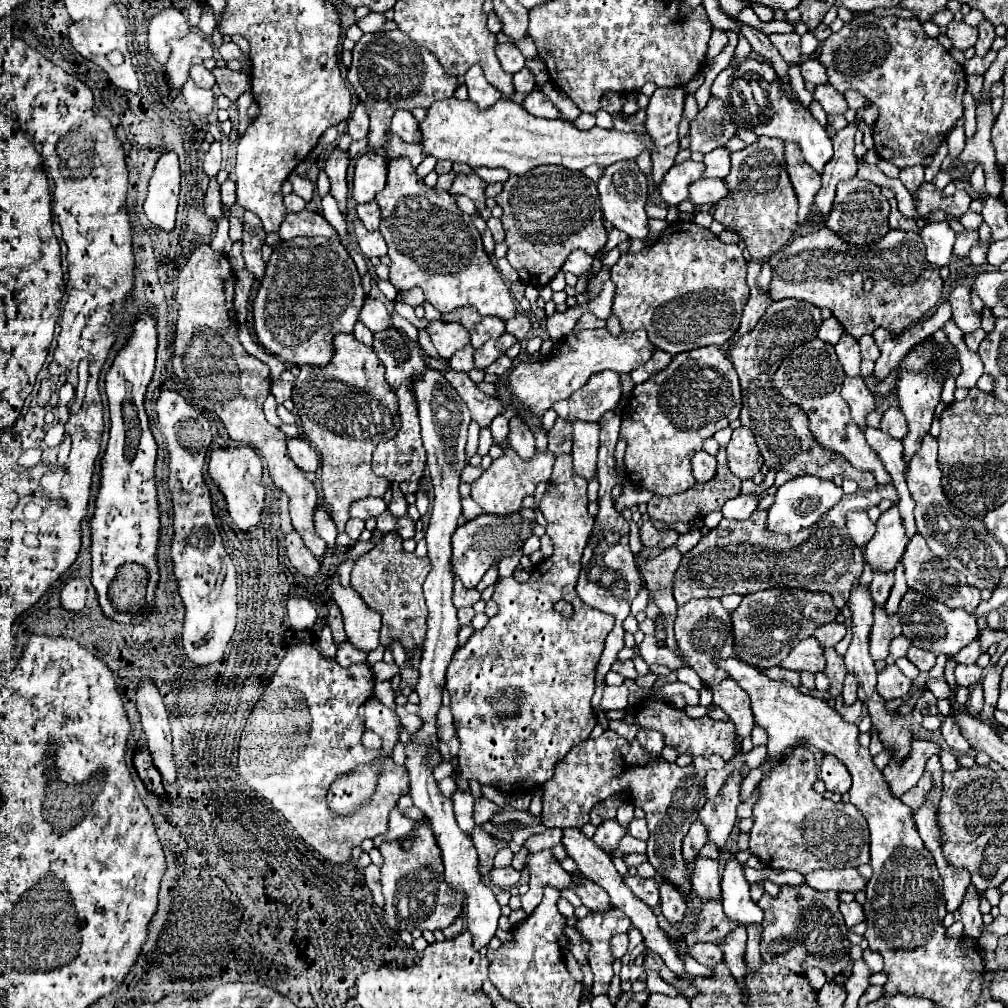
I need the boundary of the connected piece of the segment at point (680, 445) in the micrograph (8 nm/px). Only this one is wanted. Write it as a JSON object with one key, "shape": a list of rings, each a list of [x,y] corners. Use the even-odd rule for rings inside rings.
{"shape":[[[700,347],[688,353],[680,353],[672,359],[670,367],[654,375],[652,379],[634,387],[628,407],[624,411],[620,433],[626,437],[626,477],[632,485],[654,491],[656,495],[674,495],[680,491],[688,491],[696,479],[692,475],[690,459],[702,451],[706,439],[714,437],[718,429],[728,427],[732,421],[740,417],[742,395],[736,371],[732,361],[722,353],[720,347]]]}

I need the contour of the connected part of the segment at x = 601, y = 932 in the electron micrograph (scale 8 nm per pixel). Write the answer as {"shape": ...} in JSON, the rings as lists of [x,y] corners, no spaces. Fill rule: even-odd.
{"shape":[[[610,907],[606,911],[590,911],[586,917],[576,921],[576,929],[580,931],[582,939],[590,943],[588,961],[594,973],[590,995],[606,995],[614,977],[614,957],[610,953],[610,939],[618,933],[626,933],[630,929],[630,921],[620,909]]]}

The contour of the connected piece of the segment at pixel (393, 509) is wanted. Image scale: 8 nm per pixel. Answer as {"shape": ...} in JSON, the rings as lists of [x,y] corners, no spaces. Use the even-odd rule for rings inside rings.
{"shape":[[[392,485],[392,501],[390,501],[390,505],[388,505],[388,511],[392,513],[392,515],[396,515],[396,517],[404,517],[406,513],[408,513],[408,503],[406,503],[406,499],[404,499],[404,493],[400,491],[400,487],[398,485]]]}

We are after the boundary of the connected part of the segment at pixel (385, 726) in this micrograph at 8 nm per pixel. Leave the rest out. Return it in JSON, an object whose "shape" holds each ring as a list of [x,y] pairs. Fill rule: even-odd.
{"shape":[[[370,699],[364,705],[364,725],[366,729],[378,733],[382,737],[382,755],[390,755],[396,741],[398,741],[398,723],[400,719],[396,715],[390,715],[390,709],[384,707],[378,699]]]}

